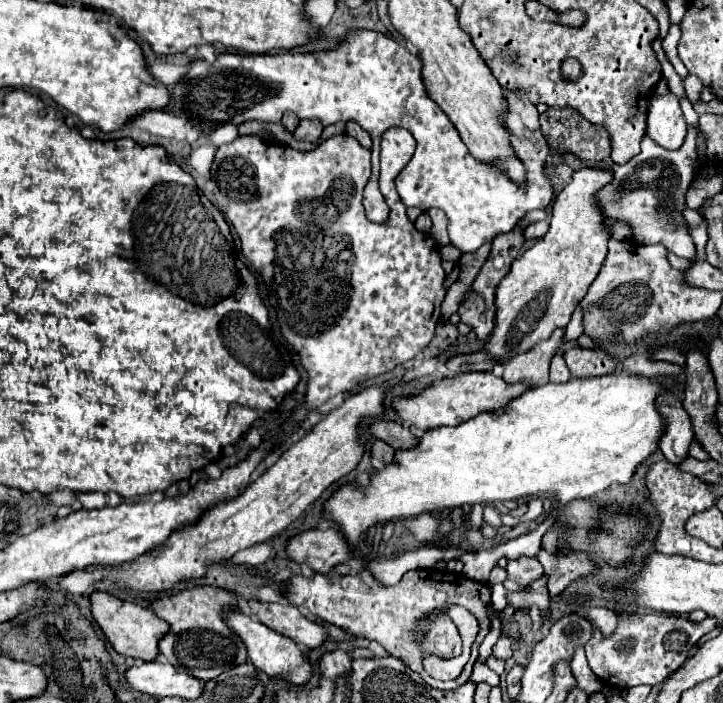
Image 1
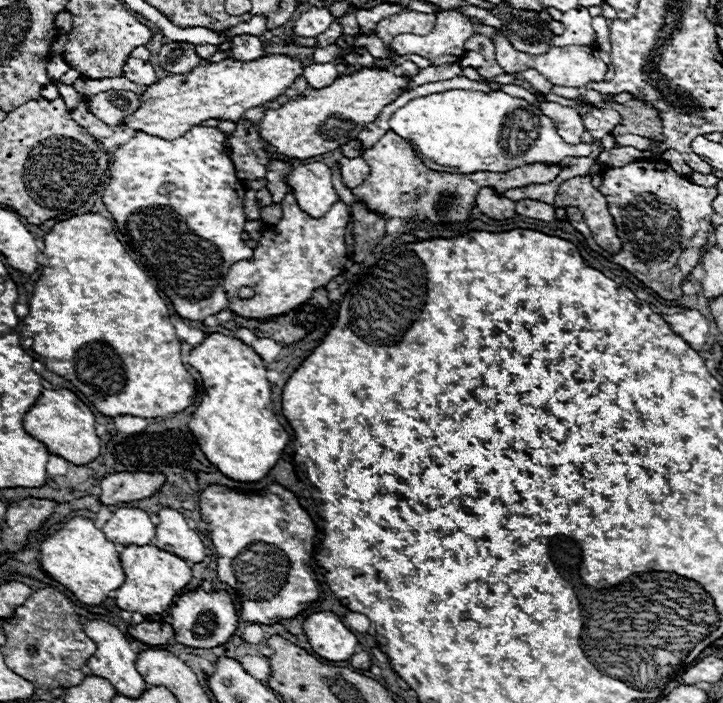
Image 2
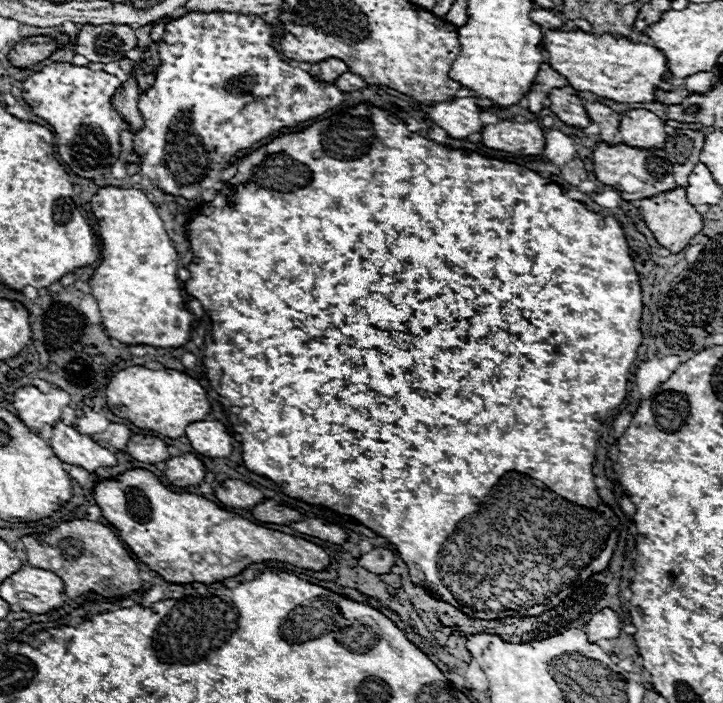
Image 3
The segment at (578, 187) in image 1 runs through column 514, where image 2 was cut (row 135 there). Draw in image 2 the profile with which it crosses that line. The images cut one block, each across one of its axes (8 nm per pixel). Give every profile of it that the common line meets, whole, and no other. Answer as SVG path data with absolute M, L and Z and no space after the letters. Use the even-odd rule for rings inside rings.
M360 70L352 76L340 76L326 88L308 90L304 96L298 96L286 104L282 104L276 110L266 110L260 124L258 124L258 132L266 144L270 144L278 154L282 154L286 158L304 160L304 158L320 156L320 154L332 152L338 146L354 140L356 134L366 128L366 124L374 122L374 118L380 114L380 110L386 104L396 100L406 90L408 82L410 82L410 78L394 76L390 70Z

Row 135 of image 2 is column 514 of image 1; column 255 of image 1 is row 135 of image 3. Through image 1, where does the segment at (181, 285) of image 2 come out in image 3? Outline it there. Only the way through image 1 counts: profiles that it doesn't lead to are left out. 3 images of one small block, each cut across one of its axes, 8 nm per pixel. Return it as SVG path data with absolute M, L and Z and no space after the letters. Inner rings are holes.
M52 62L22 84L22 98L28 102L34 114L44 118L54 128L58 154L78 176L106 176L110 174L112 164L120 158L124 118L112 108L110 102L120 86L122 82L104 70L92 72L86 66L72 66L70 62Z

